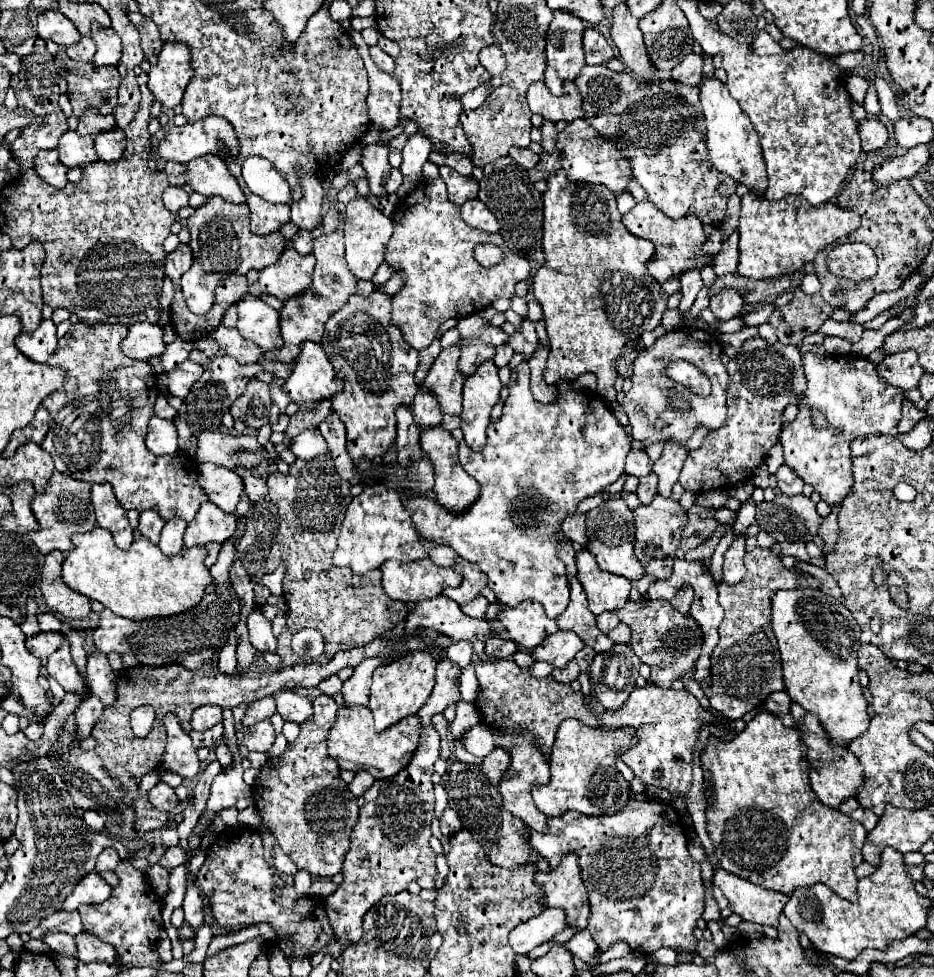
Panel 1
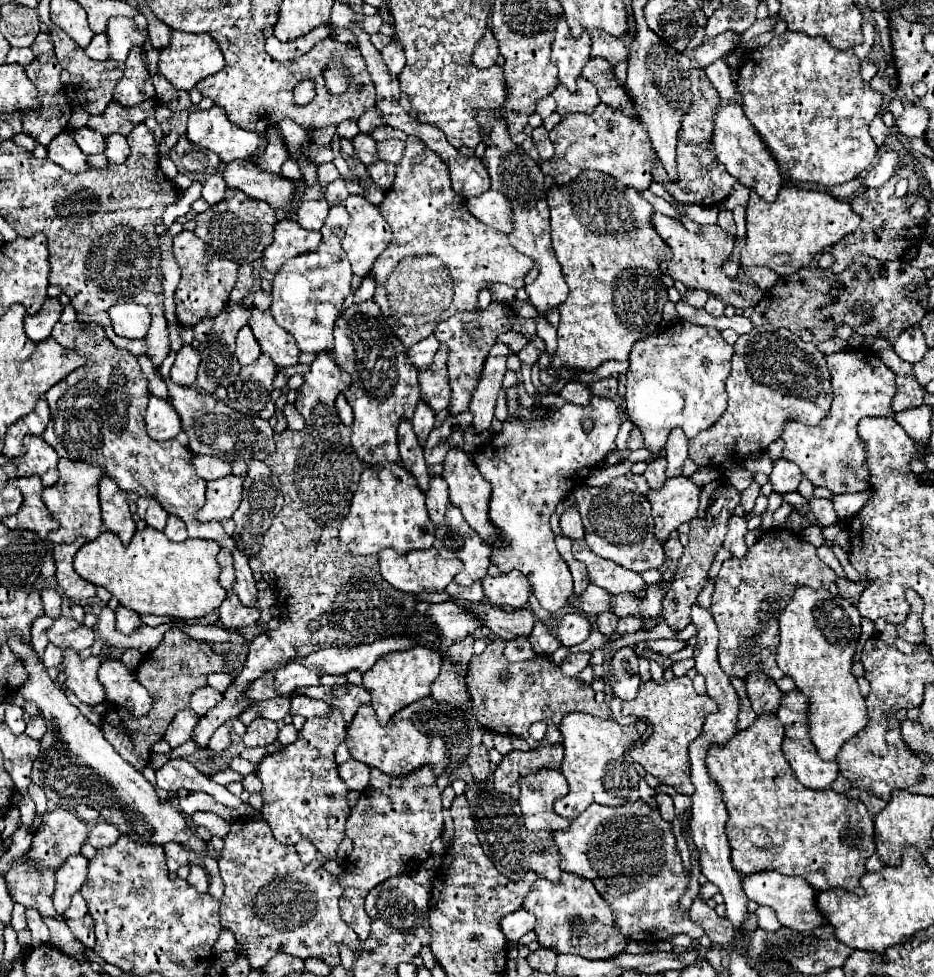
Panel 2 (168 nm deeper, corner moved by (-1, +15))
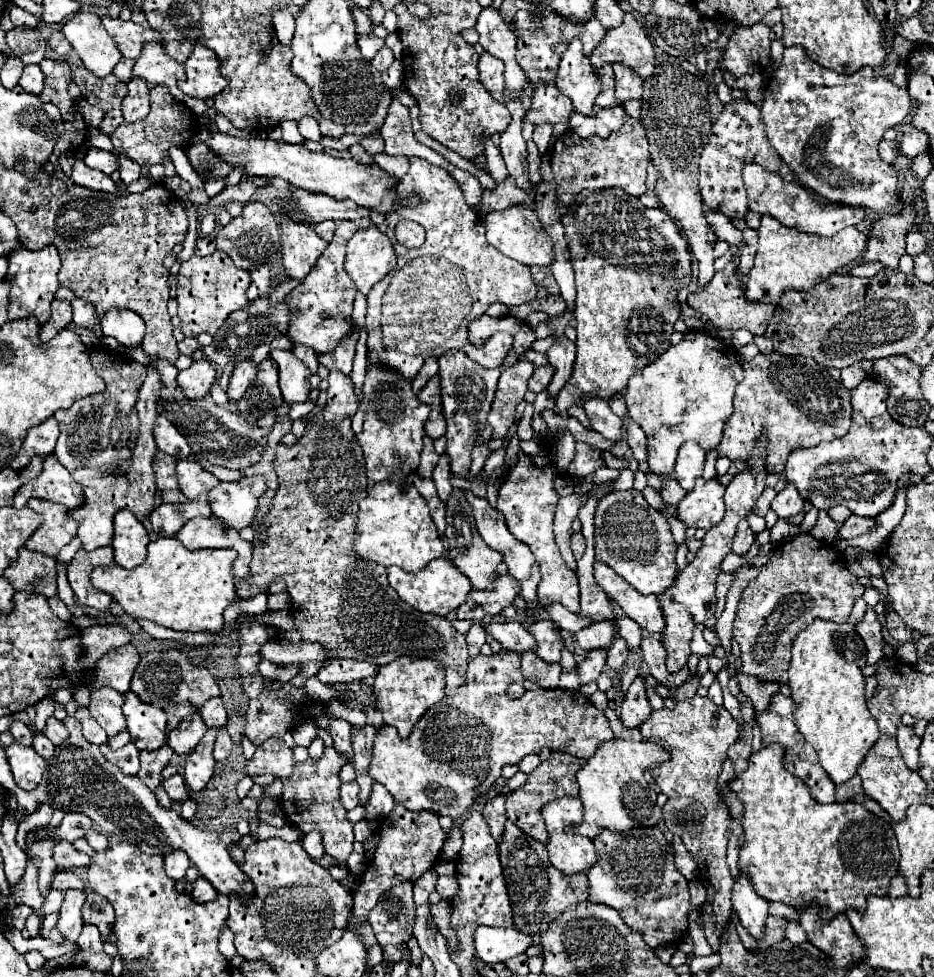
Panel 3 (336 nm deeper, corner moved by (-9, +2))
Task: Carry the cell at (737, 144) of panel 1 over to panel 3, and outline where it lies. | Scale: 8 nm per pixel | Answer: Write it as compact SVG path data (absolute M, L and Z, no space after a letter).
M754 164L744 166L744 186L748 190L752 212L770 214L780 224L784 224L788 228L796 228L796 230L806 232L806 234L818 234L818 236L824 236L824 238L832 238L842 228L858 226L866 218L866 212L862 208L826 204L822 200L816 200L800 184L790 184L784 178L780 178L778 174L766 174L762 170L762 166L754 166Z

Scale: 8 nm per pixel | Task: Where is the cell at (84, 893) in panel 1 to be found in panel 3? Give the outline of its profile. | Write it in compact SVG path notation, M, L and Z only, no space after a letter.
M68 890L66 892L66 898L62 902L62 908L60 908L60 920L58 920L58 932L70 940L70 942L76 942L80 932L82 932L82 916L80 916L80 910L82 910L82 904L84 904L84 898L86 898L86 892L84 890Z

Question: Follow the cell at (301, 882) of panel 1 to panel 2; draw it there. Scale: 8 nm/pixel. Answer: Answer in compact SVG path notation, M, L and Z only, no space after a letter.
M306 839L296 843L296 851L298 851L298 857L300 857L302 863L312 863L316 859L316 855L318 855L316 847L310 841L306 841Z

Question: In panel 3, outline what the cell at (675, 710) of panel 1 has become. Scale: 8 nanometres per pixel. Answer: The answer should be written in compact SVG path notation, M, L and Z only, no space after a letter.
M696 694L684 702L676 702L674 710L654 710L646 724L640 726L640 734L646 740L658 740L672 754L672 760L654 768L652 776L658 782L660 790L668 796L668 802L662 808L664 824L674 836L682 838L686 850L694 856L698 864L700 880L706 888L706 902L700 906L698 916L706 940L712 946L712 952L718 954L720 938L732 914L730 892L734 880L726 864L726 848L730 840L730 814L728 806L716 790L716 780L722 772L722 762L726 760L728 748L738 740L738 722L730 716L730 712L724 706L716 706L708 696L702 698Z

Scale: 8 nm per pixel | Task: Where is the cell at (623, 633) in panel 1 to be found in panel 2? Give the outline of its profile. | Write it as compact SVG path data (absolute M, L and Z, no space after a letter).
M622 617L618 621L616 633L632 633L632 631L638 631L638 629L642 629L642 619L640 617Z

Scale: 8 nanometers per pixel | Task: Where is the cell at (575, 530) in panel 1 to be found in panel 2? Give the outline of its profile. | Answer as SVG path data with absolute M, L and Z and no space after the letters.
M576 505L568 507L568 509L560 515L560 527L562 527L562 533L564 533L566 537L572 537L572 539L582 539L582 537L584 537L582 519L580 519L580 513L578 513L578 507L576 507Z

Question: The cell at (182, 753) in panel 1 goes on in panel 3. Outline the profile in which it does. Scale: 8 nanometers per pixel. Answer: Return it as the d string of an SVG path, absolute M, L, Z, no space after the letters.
M194 712L194 714L182 718L180 724L170 732L168 746L176 754L190 754L194 750L194 746L198 746L198 742L202 740L202 736L204 736L206 730L208 728L202 722L200 712Z

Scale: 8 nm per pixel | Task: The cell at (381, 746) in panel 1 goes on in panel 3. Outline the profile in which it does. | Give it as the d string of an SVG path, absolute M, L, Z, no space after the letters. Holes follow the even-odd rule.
M516 652L498 654L478 654L468 660L464 684L450 696L444 696L434 704L414 726L410 738L400 740L398 732L390 726L382 726L374 736L374 758L370 764L370 776L380 782L396 802L412 812L430 810L438 816L450 816L458 820L466 810L486 794L494 782L502 776L506 764L518 764L528 754L538 754L544 746L560 752L570 752L576 758L590 758L598 746L612 740L612 730L608 718L602 710L594 708L592 702L582 692L568 690L542 690L532 682L526 682L521 672L521 657ZM520 682L524 686L524 696L510 698L508 684Z

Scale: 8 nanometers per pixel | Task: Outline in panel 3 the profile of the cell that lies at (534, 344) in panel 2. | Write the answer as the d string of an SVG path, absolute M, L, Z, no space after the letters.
M548 364L548 366L540 366L540 368L536 368L534 370L534 374L532 374L532 378L530 378L530 390L532 392L542 392L542 390L546 390L546 386L550 384L550 380L552 380L552 376L554 376L554 368Z

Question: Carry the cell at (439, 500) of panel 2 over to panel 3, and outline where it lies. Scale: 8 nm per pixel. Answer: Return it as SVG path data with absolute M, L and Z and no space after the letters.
M442 454L438 466L434 468L434 474L432 474L432 480L434 480L436 488L438 488L438 496L440 496L442 500L444 500L446 496L450 496L450 492L452 492L450 476L452 476L452 472L450 472L450 456L448 456L448 454Z

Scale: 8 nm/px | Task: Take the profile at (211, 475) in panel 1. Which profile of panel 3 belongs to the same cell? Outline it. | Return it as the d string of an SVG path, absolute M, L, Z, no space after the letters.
M178 460L176 472L178 472L178 488L188 500L194 500L200 494L210 492L214 486L218 486L218 478L202 470L200 464L194 460Z

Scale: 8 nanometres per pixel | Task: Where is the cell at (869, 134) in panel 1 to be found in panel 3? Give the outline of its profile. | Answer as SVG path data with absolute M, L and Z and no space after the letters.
M882 140L880 146L878 146L878 152L880 152L880 158L888 164L892 164L898 156L898 142L888 142L888 140Z

